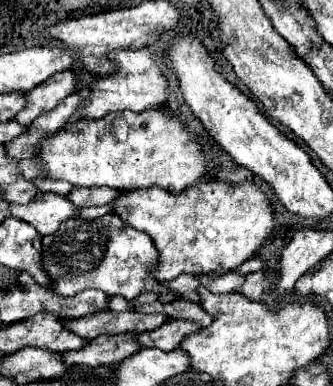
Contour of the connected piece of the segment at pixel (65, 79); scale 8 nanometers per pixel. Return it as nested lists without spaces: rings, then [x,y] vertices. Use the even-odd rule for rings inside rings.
[[[70,70],[54,74],[52,78],[34,86],[32,90],[28,90],[24,94],[26,96],[26,106],[16,114],[16,120],[22,126],[28,126],[28,122],[32,122],[32,118],[36,118],[36,114],[40,114],[44,110],[52,110],[70,92],[76,92],[74,74]]]

